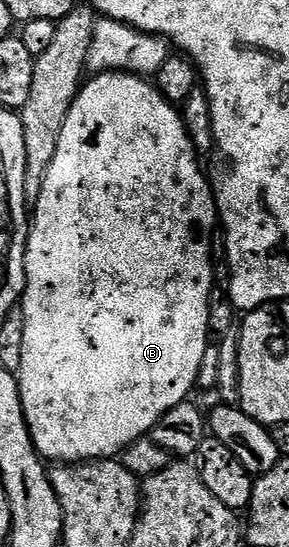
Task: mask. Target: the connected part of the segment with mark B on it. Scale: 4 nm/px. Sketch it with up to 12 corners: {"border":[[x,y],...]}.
{"border":[[82,84],[32,206],[21,406],[116,458],[211,344],[180,108]]}

